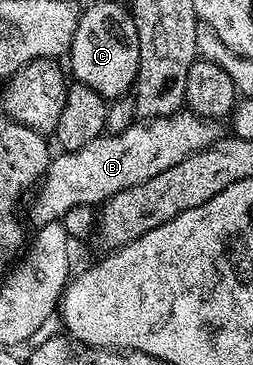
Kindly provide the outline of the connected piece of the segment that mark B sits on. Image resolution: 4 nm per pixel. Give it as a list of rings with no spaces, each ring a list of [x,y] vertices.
[[[186,110],[165,118],[136,122],[123,132],[98,136],[89,146],[72,152],[60,151],[52,159],[31,204],[32,225],[62,221],[73,206],[99,206],[113,194],[149,182],[153,174],[177,166],[194,152],[210,148],[217,139],[216,125]]]

